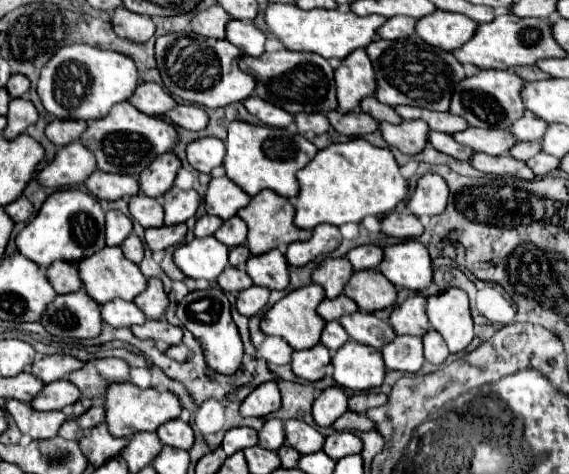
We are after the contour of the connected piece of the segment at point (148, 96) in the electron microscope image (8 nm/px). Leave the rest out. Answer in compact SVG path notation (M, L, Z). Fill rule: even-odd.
M140 83L130 97L130 103L152 117L164 117L176 105L174 97L168 95L158 83Z

